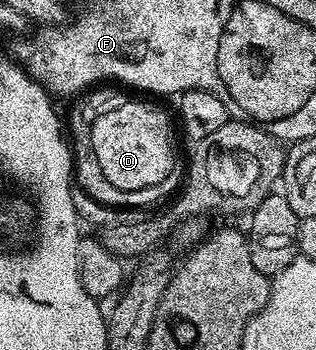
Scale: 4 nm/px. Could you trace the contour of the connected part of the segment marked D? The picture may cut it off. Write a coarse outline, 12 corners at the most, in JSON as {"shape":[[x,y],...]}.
{"shape":[[122,103],[90,125],[104,177],[142,191],[175,170],[170,123]]}

